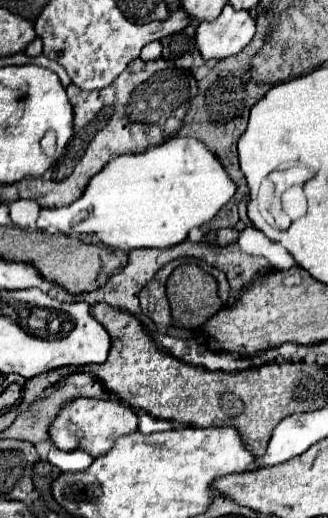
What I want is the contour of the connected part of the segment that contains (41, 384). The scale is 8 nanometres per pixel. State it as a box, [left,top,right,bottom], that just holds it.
[23,367,73,405]

